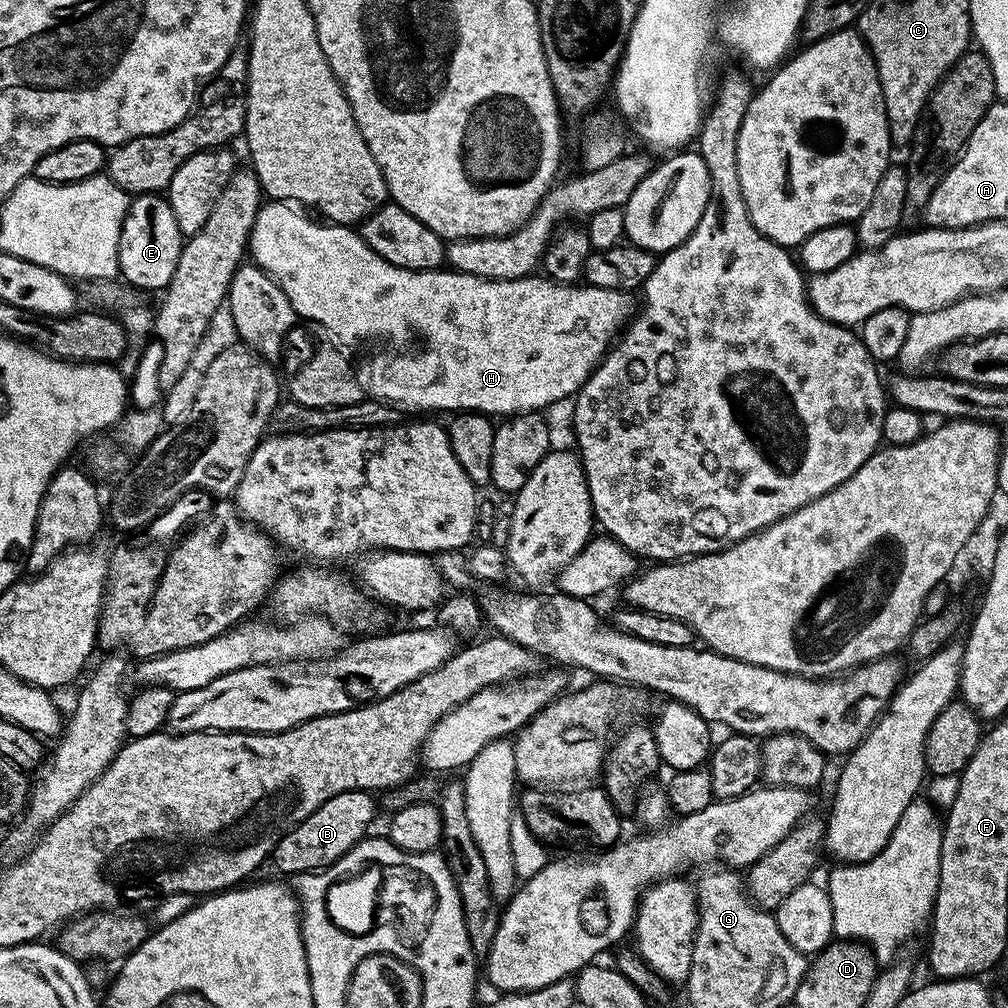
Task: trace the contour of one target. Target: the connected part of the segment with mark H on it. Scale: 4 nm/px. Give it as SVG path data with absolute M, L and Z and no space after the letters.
M268 200L263 205L253 224L253 230L249 235L247 251L250 253L251 263L257 264L268 277L274 281L290 298L290 306L294 306L297 317L301 321L313 320L316 324L324 324L324 328L337 341L340 340L380 340L391 332L424 332L428 339L428 349L420 352L417 356L380 356L376 360L376 373L366 380L366 388L375 399L383 400L384 403L395 406L397 409L405 408L408 412L448 412L455 414L461 410L469 412L483 412L495 414L504 418L509 414L521 412L535 412L545 410L551 404L559 400L575 397L580 387L588 380L588 375L595 370L597 364L604 359L604 353L612 347L619 333L623 332L626 325L634 315L632 308L632 292L619 292L618 290L606 290L605 288L593 288L591 286L573 286L571 284L555 284L552 280L540 274L523 276L517 280L487 280L470 274L462 274L451 270L437 270L435 272L415 272L394 266L386 262L370 245L360 237L359 231L342 224L331 222L315 224L299 207L282 200Z

